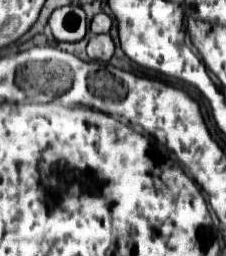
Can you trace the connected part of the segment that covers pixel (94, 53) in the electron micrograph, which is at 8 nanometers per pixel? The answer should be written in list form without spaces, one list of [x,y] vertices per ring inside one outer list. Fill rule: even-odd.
[[[91,35],[87,55],[93,61],[109,61],[113,57],[113,39],[109,35]]]

